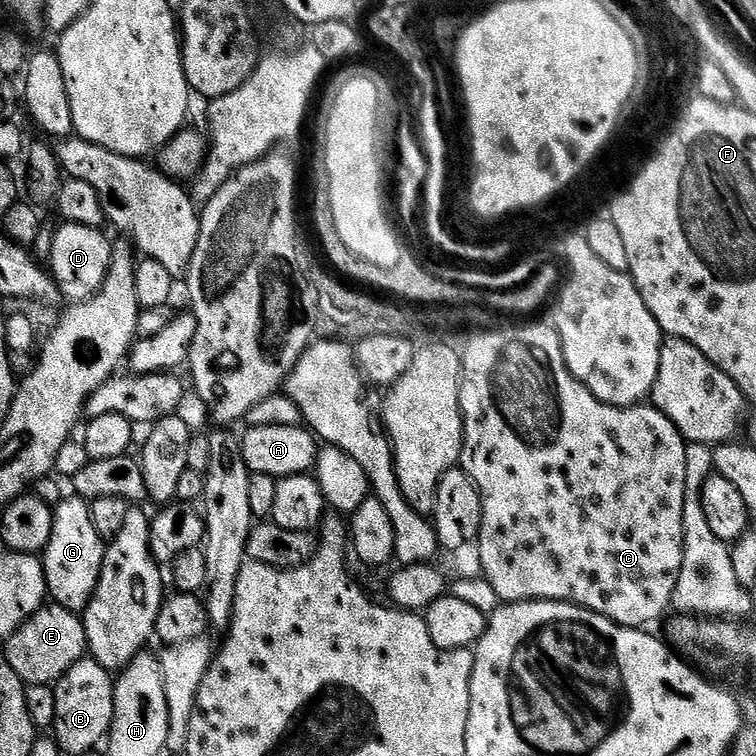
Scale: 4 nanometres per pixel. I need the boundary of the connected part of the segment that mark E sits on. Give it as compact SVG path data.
M53 602L45 603L3 645L2 651L14 666L14 674L22 678L25 685L55 685L76 662L86 656L88 639L84 621L77 613Z

